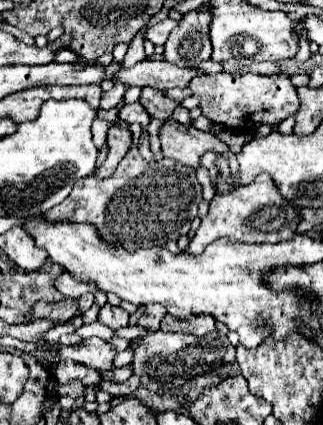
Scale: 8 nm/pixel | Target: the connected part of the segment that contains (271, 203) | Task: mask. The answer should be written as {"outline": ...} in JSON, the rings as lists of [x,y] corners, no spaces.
{"outline":[[[260,174],[254,178],[252,184],[248,186],[236,186],[234,190],[226,194],[216,194],[210,202],[208,214],[202,218],[200,228],[196,230],[194,238],[190,238],[188,248],[184,254],[202,254],[204,248],[218,240],[218,238],[234,238],[238,242],[280,242],[280,240],[290,240],[296,234],[296,226],[300,222],[298,208],[288,204],[278,192],[278,188],[272,184],[268,174]]]}

